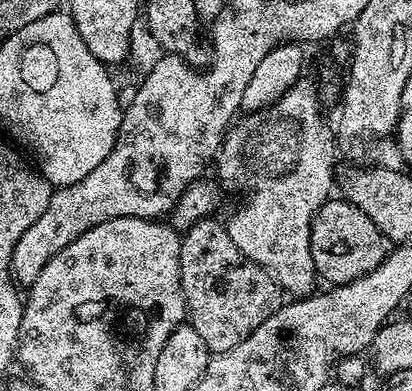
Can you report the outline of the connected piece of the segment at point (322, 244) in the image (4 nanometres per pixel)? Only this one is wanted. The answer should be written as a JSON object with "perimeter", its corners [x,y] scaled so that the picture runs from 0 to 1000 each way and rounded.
{"perimeter":[[[830,501],[799,504],[772,532],[752,573],[752,645],[762,655],[767,698],[789,724],[828,731],[869,716],[930,675],[937,657],[932,596],[859,522]]]}

